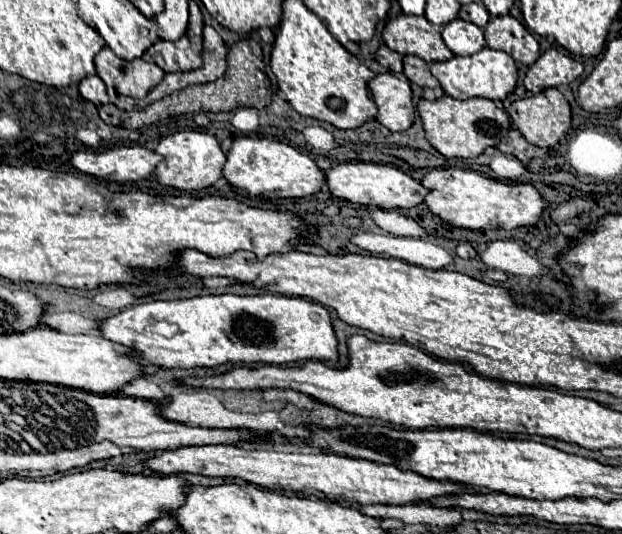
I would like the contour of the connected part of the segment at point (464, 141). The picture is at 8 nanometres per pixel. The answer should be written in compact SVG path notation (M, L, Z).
M447 94L437 100L421 98L417 104L417 112L423 122L425 138L445 158L475 158L483 154L485 148L497 146L509 130L509 114L487 98L457 100Z

